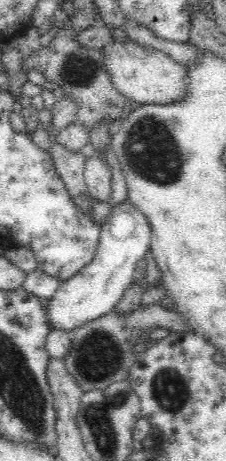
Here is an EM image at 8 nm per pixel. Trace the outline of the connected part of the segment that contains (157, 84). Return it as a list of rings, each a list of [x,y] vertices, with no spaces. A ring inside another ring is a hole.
[[[116,38],[104,44],[102,48],[99,48],[101,55],[104,56],[104,66],[107,73],[109,73],[109,79],[111,83],[119,93],[127,97],[131,101],[139,102],[141,105],[149,105],[149,102],[154,104],[169,104],[169,102],[177,102],[185,88],[187,88],[188,76],[186,66],[174,62],[168,54],[149,48],[148,46],[141,46],[137,42],[133,42],[131,39],[127,41],[117,41]]]

